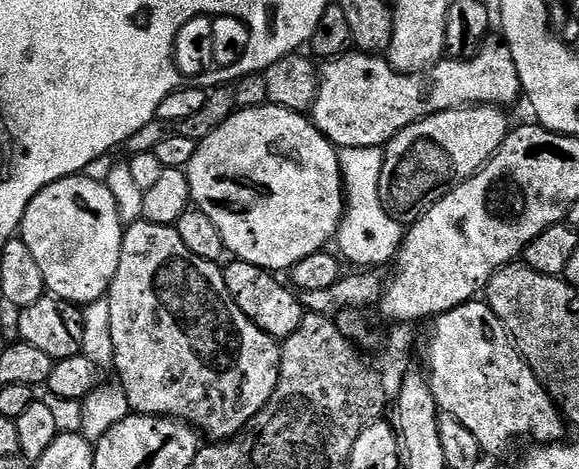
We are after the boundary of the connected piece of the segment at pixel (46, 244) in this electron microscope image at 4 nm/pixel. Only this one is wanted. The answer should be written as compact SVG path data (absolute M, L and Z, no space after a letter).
M66 176L45 186L29 202L23 215L22 231L37 266L55 276L47 276L47 292L70 304L86 306L106 297L117 266L125 225L119 217L117 202L106 184L83 176Z

